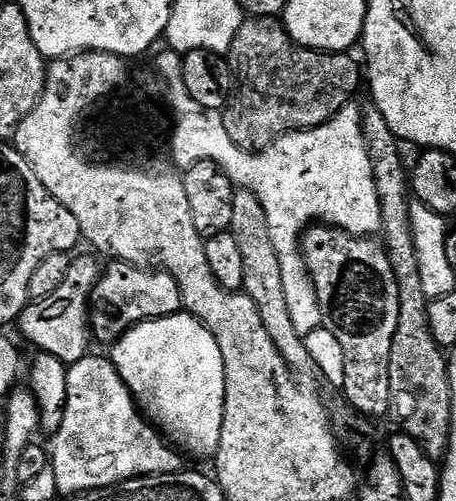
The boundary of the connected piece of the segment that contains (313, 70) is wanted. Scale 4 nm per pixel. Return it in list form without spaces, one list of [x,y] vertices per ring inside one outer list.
[[[252,17],[246,19],[239,31],[236,32],[235,41],[230,47],[228,54],[228,60],[230,62],[230,69],[234,73],[234,88],[229,97],[229,102],[226,105],[224,112],[221,114],[224,130],[227,131],[228,136],[232,139],[233,143],[236,143],[237,147],[247,149],[251,151],[261,151],[267,149],[269,145],[273,145],[279,137],[282,137],[286,133],[300,133],[304,129],[315,129],[320,127],[324,123],[331,121],[340,110],[345,109],[347,105],[351,104],[355,100],[354,92],[358,89],[358,84],[363,84],[364,73],[356,62],[350,58],[349,52],[344,53],[321,53],[318,49],[309,49],[303,45],[298,45],[288,35],[286,26],[282,24],[281,20],[276,17]]]

